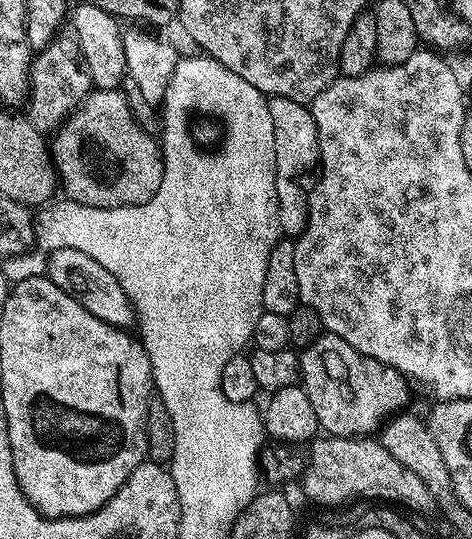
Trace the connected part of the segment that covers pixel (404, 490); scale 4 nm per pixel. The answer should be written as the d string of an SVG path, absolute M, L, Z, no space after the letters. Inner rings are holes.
M326 434L315 439L309 448L310 457L305 457L300 480L306 483L307 498L318 504L346 504L349 500L370 500L375 496L378 499L375 501L393 502L414 512L426 512L435 507L436 497L423 479L400 466L377 439Z

